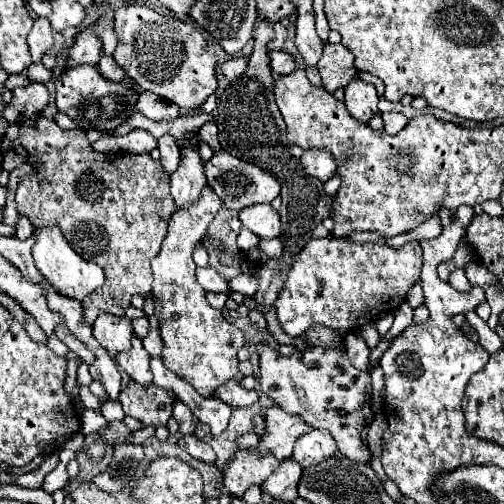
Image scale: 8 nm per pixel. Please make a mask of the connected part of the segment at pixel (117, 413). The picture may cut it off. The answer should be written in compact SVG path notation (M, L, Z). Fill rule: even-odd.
M109 400L101 406L101 414L105 418L125 418L125 412L123 412L123 406L117 402L117 400Z

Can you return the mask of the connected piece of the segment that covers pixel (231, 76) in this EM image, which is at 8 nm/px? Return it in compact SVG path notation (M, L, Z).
M231 58L227 62L221 64L221 72L227 80L235 80L237 76L241 76L247 68L247 60L245 58Z

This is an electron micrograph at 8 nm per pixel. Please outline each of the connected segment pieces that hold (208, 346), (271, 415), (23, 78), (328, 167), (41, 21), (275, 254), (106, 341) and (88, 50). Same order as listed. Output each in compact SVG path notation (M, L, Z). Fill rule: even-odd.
M207 184L197 202L175 210L161 252L153 258L153 302L163 340L163 364L205 398L209 398L219 384L227 380L241 382L243 378L237 370L237 352L245 344L243 332L237 326L227 324L221 310L209 306L205 290L195 278L197 266L193 262L193 248L221 208L223 200L215 196Z
M271 406L265 414L265 420L267 420L267 432L263 434L259 444L251 448L251 452L257 452L259 456L271 452L277 460L291 458L295 440L311 432L311 428L303 422L303 418L289 416L279 406Z
M25 69L21 73L11 74L5 82L5 87L9 90L13 90L17 87L23 87L30 84L29 76L27 75L27 70Z
M319 148L305 150L301 156L301 164L307 174L311 174L313 178L319 178L323 182L329 180L337 170L337 162L335 162L333 154L329 154L327 150L319 150Z
M35 18L35 24L27 36L27 42L29 42L33 62L41 62L41 56L45 54L45 50L53 46L53 30L47 18Z
M275 238L275 240L263 240L263 250L271 256L271 258L275 258L275 260L281 260L283 258L283 244L281 244L281 240L279 238Z
M107 312L99 314L99 318L93 322L93 336L109 352L129 350L131 334L133 326L125 316L113 316Z
M91 30L81 32L67 52L67 68L75 68L81 64L97 64L101 46L101 40Z

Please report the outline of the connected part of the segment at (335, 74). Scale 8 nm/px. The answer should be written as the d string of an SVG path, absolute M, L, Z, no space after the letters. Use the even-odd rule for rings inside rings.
M325 44L323 56L317 64L317 70L323 80L323 88L327 92L335 92L339 88L345 88L357 74L357 68L353 64L355 56L351 50L347 50L343 44Z

